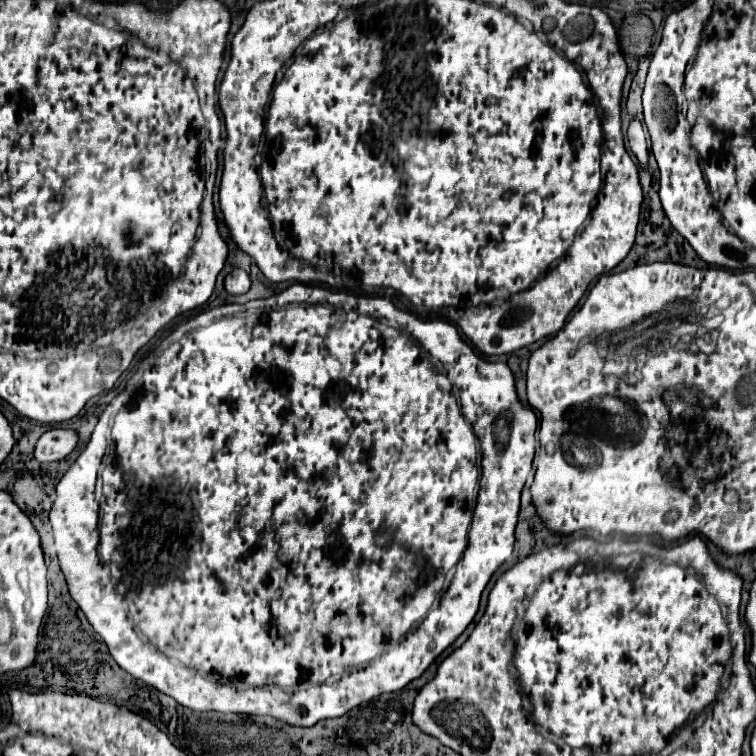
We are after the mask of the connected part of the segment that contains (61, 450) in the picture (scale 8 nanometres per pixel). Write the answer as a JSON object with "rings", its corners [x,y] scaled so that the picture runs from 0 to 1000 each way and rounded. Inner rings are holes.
{"rings":[[[69,566],[61,574],[56,574],[56,579],[48,587],[45,595],[45,606],[50,611],[74,611],[87,606],[98,590],[103,587],[103,577],[95,569],[85,569],[85,566]]]}

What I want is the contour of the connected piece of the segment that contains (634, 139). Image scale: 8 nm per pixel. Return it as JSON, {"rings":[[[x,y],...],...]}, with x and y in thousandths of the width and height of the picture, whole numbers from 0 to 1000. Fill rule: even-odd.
{"rings":[[[836,159],[833,169],[831,169],[831,190],[844,212],[844,220],[849,225],[854,225],[857,222],[857,193],[854,193],[854,183],[852,183],[852,169],[844,159]]]}

